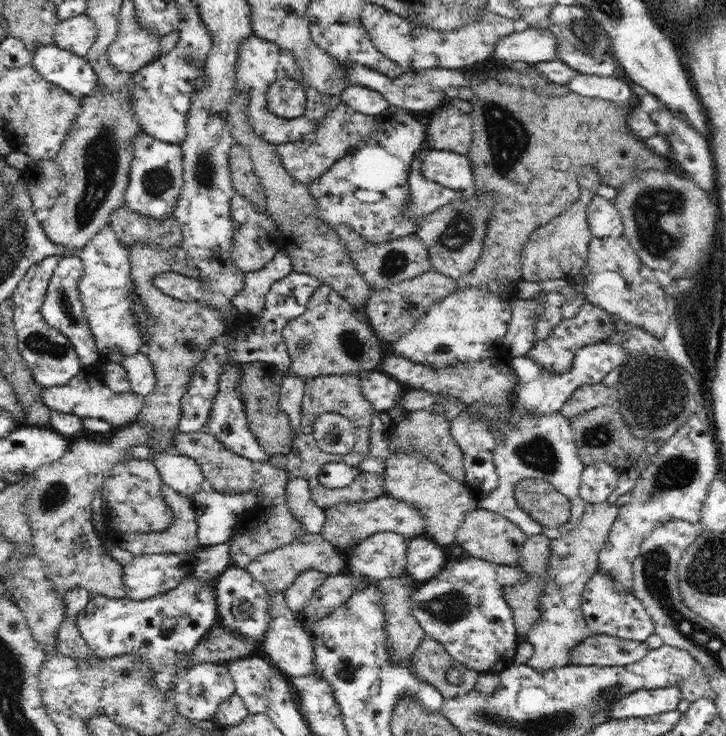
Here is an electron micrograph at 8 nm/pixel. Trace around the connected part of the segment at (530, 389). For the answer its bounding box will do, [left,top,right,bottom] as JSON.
[511,340,626,416]

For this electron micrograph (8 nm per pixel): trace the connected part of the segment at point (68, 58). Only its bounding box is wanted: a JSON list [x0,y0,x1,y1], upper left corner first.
[31,44,98,98]

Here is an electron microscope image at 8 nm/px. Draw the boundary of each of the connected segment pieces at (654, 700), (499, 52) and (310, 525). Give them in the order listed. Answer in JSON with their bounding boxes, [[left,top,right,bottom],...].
[[607,685,683,719],[492,27,557,65],[286,476,325,534]]

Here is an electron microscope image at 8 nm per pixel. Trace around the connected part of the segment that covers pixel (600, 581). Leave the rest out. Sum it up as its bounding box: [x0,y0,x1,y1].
[581,571,655,642]

